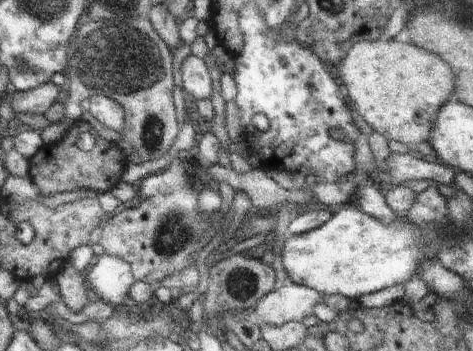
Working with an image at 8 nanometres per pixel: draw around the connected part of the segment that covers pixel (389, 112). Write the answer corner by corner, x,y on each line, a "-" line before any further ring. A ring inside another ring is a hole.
393,39
363,40
358,41
351,49
347,50
342,59
338,72
340,79
345,83
348,96
351,97
353,107
356,109
357,117
369,131
375,131
386,137
390,142
392,139
406,143
414,148
418,143
429,141
431,128
435,121
435,113
439,107
449,99
455,77
447,63
441,61
441,57
435,57
433,53
415,47
415,45
401,45

